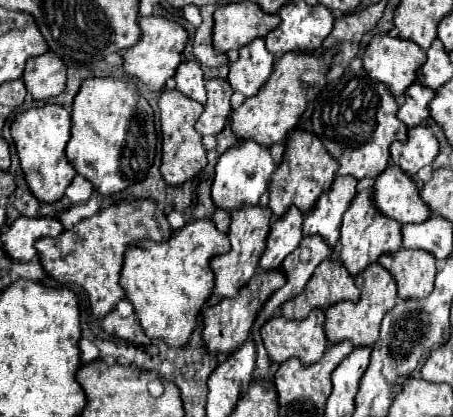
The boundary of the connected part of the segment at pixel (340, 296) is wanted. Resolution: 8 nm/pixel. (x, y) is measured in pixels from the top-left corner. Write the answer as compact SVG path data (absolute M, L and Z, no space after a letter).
M323 260L319 264L305 286L305 290L287 300L281 306L281 312L289 320L303 320L309 316L313 308L327 310L337 302L357 302L359 288L355 286L353 278L347 276L347 270L339 260Z

